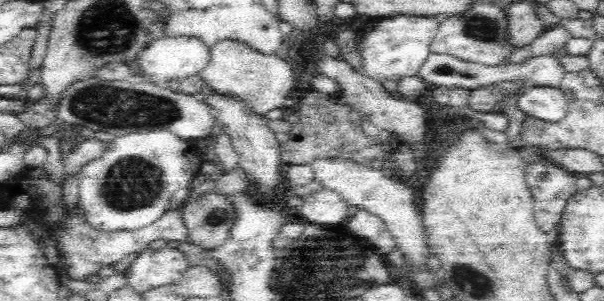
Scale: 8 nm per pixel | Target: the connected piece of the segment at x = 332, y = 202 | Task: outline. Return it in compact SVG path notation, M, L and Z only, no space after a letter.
M322 188L309 196L302 197L303 205L296 217L317 224L339 224L343 218L348 219L352 210L348 204L332 190Z

